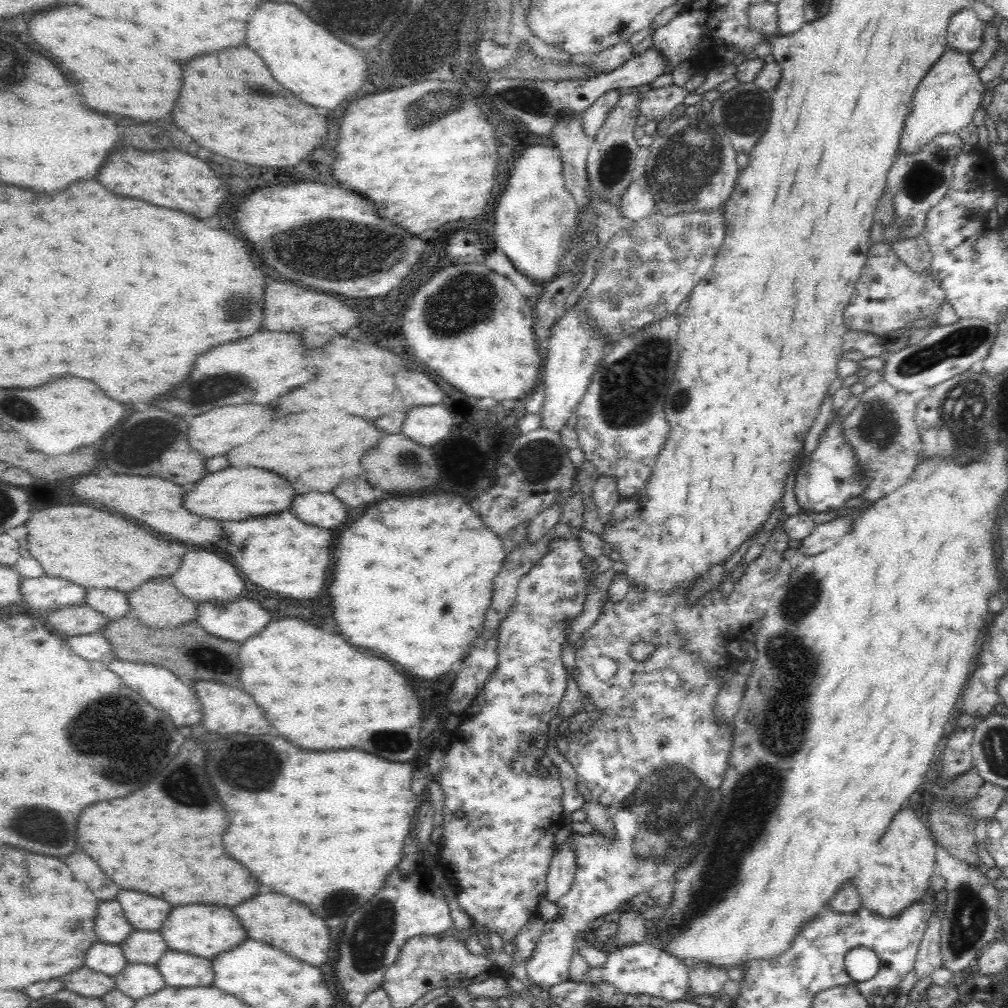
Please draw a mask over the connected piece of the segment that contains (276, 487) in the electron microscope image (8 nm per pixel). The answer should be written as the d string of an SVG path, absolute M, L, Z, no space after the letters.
M226 468L222 472L214 472L204 476L192 485L192 488L184 494L182 504L188 512L194 516L200 516L204 520L246 520L250 516L264 516L272 512L286 510L292 502L292 488L286 480L274 476L272 472L260 470L260 468Z

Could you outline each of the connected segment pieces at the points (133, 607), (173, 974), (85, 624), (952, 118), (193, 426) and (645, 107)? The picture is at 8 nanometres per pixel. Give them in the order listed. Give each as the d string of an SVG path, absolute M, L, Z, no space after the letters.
M167 577L152 578L124 596L130 615L156 628L175 627L196 618L197 603L188 600Z
M170 949L164 951L155 967L162 975L165 986L172 988L210 986L214 976L209 959Z
M75 604L44 613L48 624L68 637L99 632L107 621L100 613L86 604Z
M948 48L944 56L936 61L936 65L926 74L922 83L916 88L910 111L904 121L904 129L898 144L898 153L914 156L922 152L940 136L958 134L963 128L970 126L976 110L981 106L983 84L978 71L972 69L970 56L960 54Z
M258 404L216 408L216 410L210 410L202 416L192 418L192 422L188 424L188 446L198 454L202 454L204 459L222 456L230 448L254 440L264 430L264 426L268 422L272 422L274 418L278 418L278 416L268 406L258 406Z
M674 84L660 89L651 89L644 95L640 93L638 115L646 116L648 121L639 130L639 133L651 137L657 129L658 122L664 118L669 117L670 124L679 119L680 110L676 110L676 108L682 106L688 94L688 91L678 88Z

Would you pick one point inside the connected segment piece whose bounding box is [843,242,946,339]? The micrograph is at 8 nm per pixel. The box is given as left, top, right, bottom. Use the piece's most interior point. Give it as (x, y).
(888, 295)

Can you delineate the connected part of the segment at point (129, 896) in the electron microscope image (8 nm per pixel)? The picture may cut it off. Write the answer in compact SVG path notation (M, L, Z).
M120 890L116 894L116 902L120 902L124 918L133 931L158 931L172 910L168 902L132 890Z

